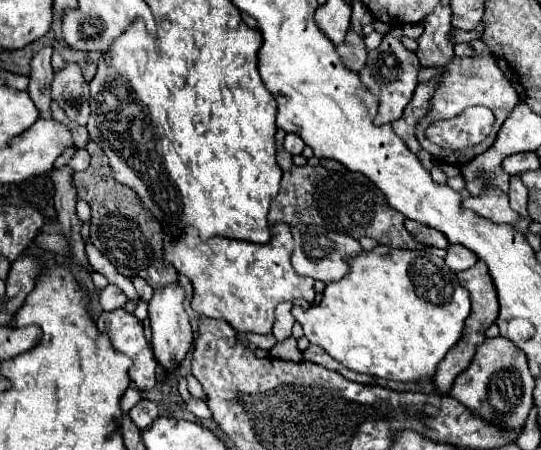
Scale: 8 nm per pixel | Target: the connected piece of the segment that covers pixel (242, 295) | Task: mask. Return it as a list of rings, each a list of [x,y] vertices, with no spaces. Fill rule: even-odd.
[[[277,222],[271,226],[271,240],[265,244],[251,244],[245,240],[227,240],[227,238],[209,238],[203,242],[193,230],[185,228],[181,238],[165,242],[165,266],[173,266],[179,274],[187,276],[193,284],[191,306],[197,314],[209,318],[227,320],[237,332],[245,334],[271,334],[275,316],[273,310],[279,302],[305,298],[307,302],[315,300],[313,280],[299,276],[291,266],[293,236],[289,226]]]

